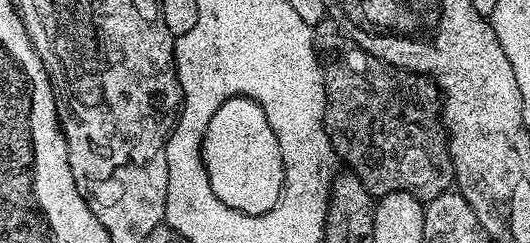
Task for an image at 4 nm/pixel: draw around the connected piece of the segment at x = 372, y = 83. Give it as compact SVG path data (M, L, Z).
M329 17L323 19L320 23L313 24L313 29L314 51L318 54L318 64L322 66L322 80L326 90L326 122L324 126L335 156L339 160L343 159L350 166L347 168L362 182L364 189L368 189L368 193L375 197L403 191L404 193L412 193L417 199L429 201L435 199L440 193L451 190L454 183L454 166L452 165L452 157L449 150L444 149L446 133L440 118L440 92L438 86L432 80L426 78L425 75L413 75L410 71L395 70L389 63L384 62L382 59L377 59L372 53L368 53L363 47L356 45L356 41L348 38L341 27Z

